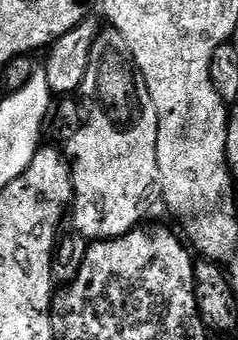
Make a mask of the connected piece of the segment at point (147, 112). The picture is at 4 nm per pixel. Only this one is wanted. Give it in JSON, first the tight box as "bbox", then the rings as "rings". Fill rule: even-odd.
{"bbox":[68,28,162,240],"rings":[[[113,28],[99,29],[96,44],[92,46],[92,56],[88,64],[88,72],[82,81],[80,94],[83,99],[86,97],[90,101],[91,110],[88,110],[88,113],[85,115],[82,127],[68,139],[68,146],[70,146],[68,158],[72,163],[72,173],[74,176],[74,196],[72,199],[74,226],[86,237],[86,240],[119,238],[128,233],[129,230],[135,229],[141,223],[138,221],[153,208],[154,201],[156,203],[159,201],[162,177],[160,176],[160,160],[158,159],[158,109],[152,100],[152,92],[148,92],[148,84],[142,79],[142,75],[138,73],[138,67],[134,65],[132,48],[128,48],[128,40],[124,40],[124,36],[118,30]]]}

